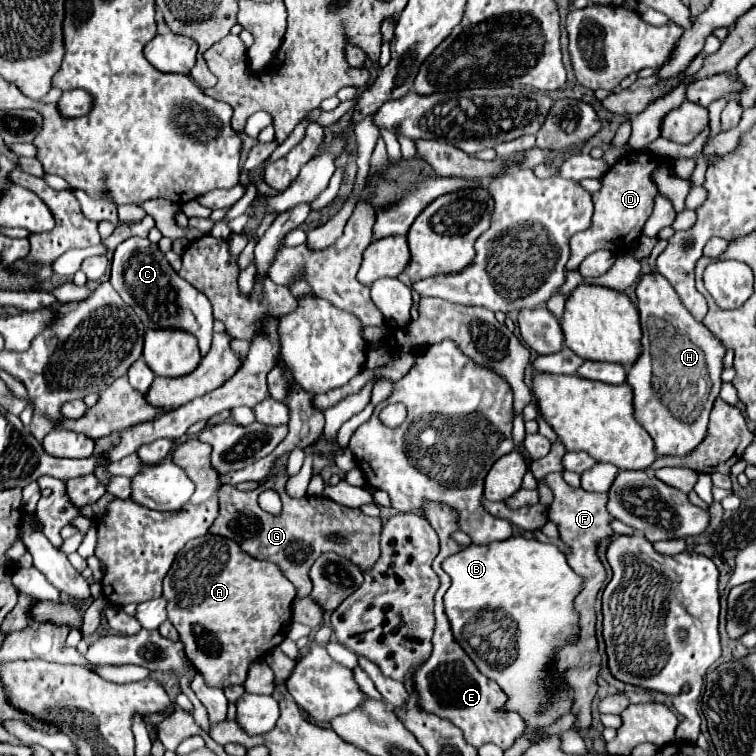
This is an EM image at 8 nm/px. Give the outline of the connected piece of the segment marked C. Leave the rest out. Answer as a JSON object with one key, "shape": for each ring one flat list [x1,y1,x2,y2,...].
{"shape":[[131,236,121,242,113,254,111,284,121,298,137,312,147,328,181,328,189,330,199,340,201,354,207,354,213,336,213,308,207,296,183,280,167,262,159,244,147,238]]}

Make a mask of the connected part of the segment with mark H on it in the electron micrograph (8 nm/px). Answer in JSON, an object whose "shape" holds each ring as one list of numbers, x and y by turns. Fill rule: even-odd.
{"shape":[[645,276,637,284,637,310,641,316,641,328,643,328,643,352,639,360,627,370,627,382,633,388,633,402,635,402,635,418,645,426,649,436,655,442,657,456,683,456,689,454,689,450,695,450,699,442,703,442,707,434,707,422,713,402,719,396,721,390,721,372,723,372,723,356,725,346,717,338,713,338,711,330,701,320,695,320,695,334,685,334,689,330,689,318,687,308,679,302,679,294,675,294,675,288,667,282,663,276],[663,376,663,388,669,382,671,394,661,396,661,378]]}

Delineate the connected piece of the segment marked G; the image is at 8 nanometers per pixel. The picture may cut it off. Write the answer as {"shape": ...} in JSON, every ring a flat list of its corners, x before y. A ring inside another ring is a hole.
{"shape":[[287,470,263,480,255,490,241,492,235,486,221,486,219,488,219,516,211,524,209,532,221,534,225,538,233,538,241,544,241,548,259,560,275,562,287,580,293,582,297,588,297,596,311,594,311,580,309,568,323,552,333,550,343,554,361,570,369,570,379,558,379,534,381,534,381,520,365,516,359,508,341,506,323,496,303,496,291,498,285,490,285,482,289,480],[265,488,275,488,281,494,283,510,279,516,273,516,257,504,257,496],[331,536,341,536,343,542,331,540]]}

